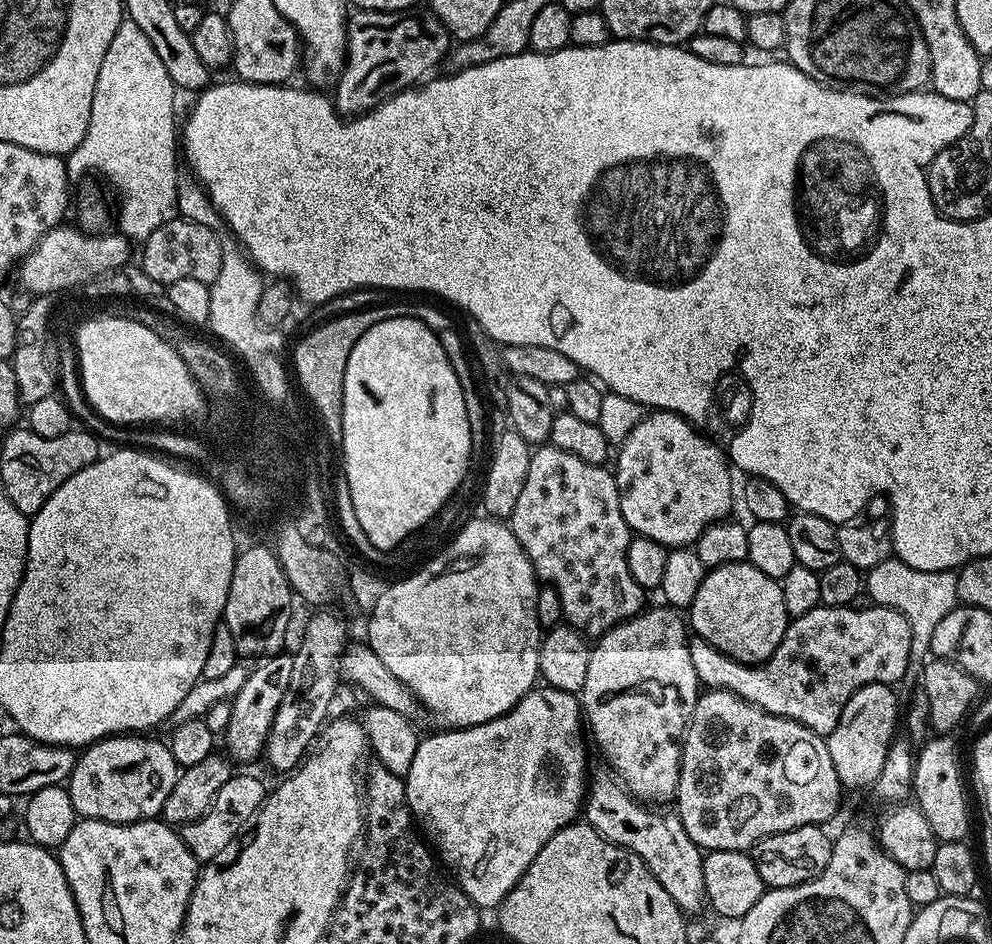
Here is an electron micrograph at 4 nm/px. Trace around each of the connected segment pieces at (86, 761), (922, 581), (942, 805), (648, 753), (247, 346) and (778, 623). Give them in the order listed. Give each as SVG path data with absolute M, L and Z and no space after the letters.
M121 734L106 736L89 744L77 755L72 775L66 781L70 802L74 802L77 817L86 820L101 820L111 824L133 824L139 820L154 820L163 813L166 798L174 790L178 767L169 745L162 739L147 740L144 734Z
M891 556L867 571L864 588L875 605L894 609L906 618L911 630L911 644L905 679L919 681L931 657L935 627L942 622L942 618L950 610L958 606L957 573L955 571L916 570L895 556Z
M936 734L924 749L915 753L916 773L912 779L914 804L930 822L937 841L967 841L968 837L968 796L964 793L964 776L960 773L960 752L948 734Z
M671 606L659 607L649 607L637 616L615 624L591 645L590 667L586 669L584 689L578 694L591 739L592 736L596 739L601 754L613 768L611 771L633 796L656 806L663 805L663 800L671 801L675 797L682 737L702 691L698 674L694 674L692 652L688 648L690 632L685 617L683 620L680 617L683 615Z
M225 251L222 270L218 270L216 283L210 287L210 318L207 327L212 328L213 334L221 341L216 340L229 349L254 352L252 354L280 350L284 344L283 331L269 330L257 319L258 302L266 285L265 277L243 251L235 251Z
M750 563L727 564L705 571L702 586L698 586L698 595L694 598L690 609L690 628L695 635L701 636L710 646L722 650L730 658L743 664L762 664L778 650L778 642L786 634L790 617L786 610L786 602L782 602L780 581L762 574Z

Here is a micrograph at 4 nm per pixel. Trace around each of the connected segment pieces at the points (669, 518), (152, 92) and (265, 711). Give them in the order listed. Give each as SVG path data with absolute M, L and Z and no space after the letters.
M649 411L618 445L617 452L620 453L614 456L614 475L622 502L622 518L626 518L628 527L635 535L650 538L669 550L695 545L696 539L710 525L725 519L732 508L733 469L729 457L723 447L719 448L714 441L707 440L696 427L693 421L685 420L676 412Z
M130 19L120 21L118 30L110 41L110 50L106 50L106 58L102 58L102 70L98 70L98 82L94 86L94 106L90 106L90 126L86 130L86 138L66 157L69 177L87 177L95 174L105 176L116 191L116 200L120 203L120 213L115 213L114 220L120 223L119 235L128 237L129 241L142 242L158 226L166 226L166 222L177 219L178 213L178 178L180 172L176 168L178 160L178 120L176 124L176 95L178 89L172 83L170 74L166 74L166 66L162 66L162 58L150 46L150 38L134 26Z
M288 654L265 656L259 661L257 668L253 667L248 673L246 686L238 690L232 700L230 726L222 733L222 740L228 747L227 755L233 761L260 760L264 746L271 730L271 723L286 695L290 685L290 674L293 673L293 657Z

